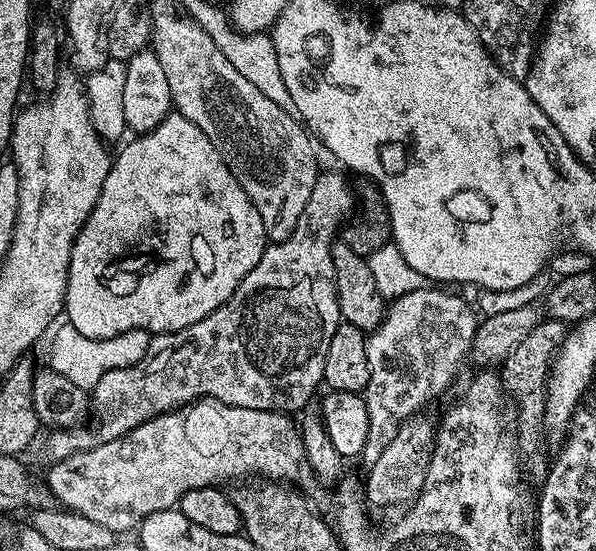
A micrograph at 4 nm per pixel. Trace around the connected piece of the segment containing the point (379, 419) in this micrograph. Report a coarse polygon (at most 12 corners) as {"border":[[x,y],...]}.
{"border":[[443,287],[390,302],[366,341],[375,465],[470,354],[477,316]]}

